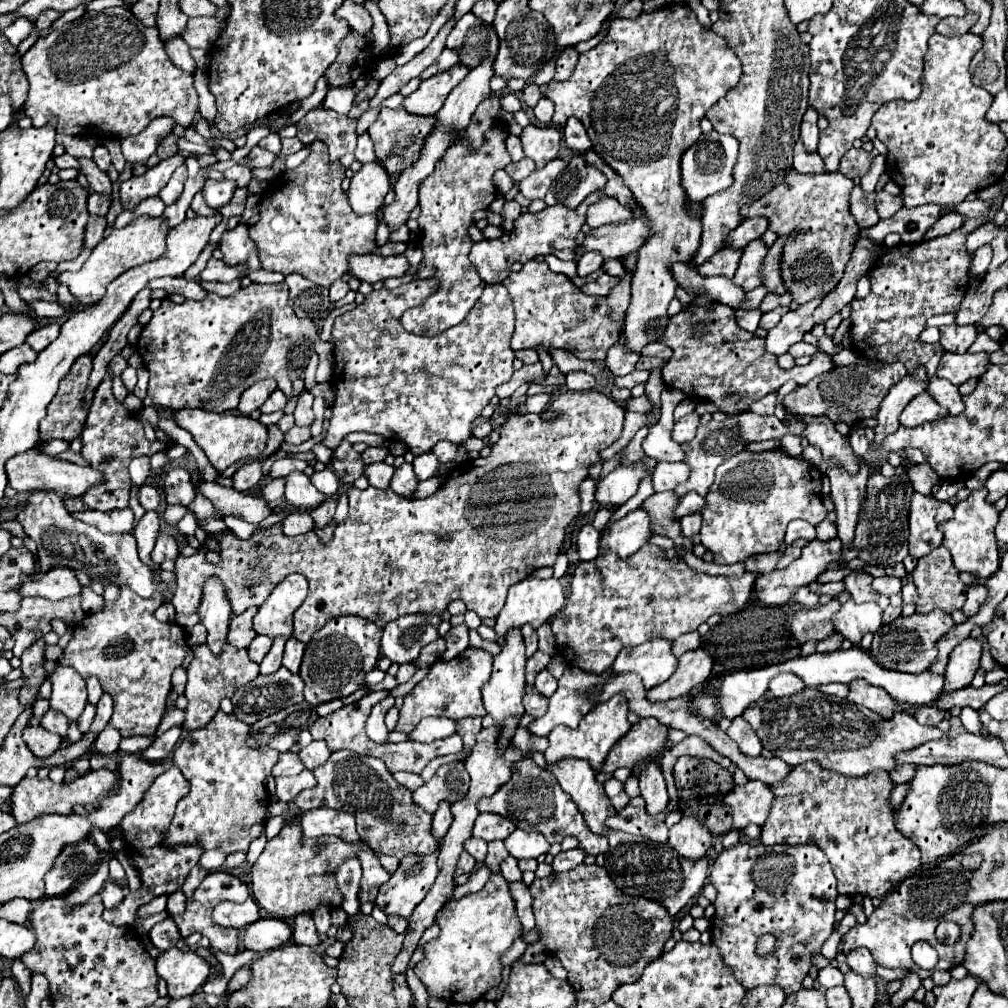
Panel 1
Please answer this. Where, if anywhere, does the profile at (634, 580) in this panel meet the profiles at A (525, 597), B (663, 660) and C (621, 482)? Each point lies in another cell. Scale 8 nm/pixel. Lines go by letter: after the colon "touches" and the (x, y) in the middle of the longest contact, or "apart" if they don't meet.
A: touches (561, 609)
B: touches (639, 645)
C: apart

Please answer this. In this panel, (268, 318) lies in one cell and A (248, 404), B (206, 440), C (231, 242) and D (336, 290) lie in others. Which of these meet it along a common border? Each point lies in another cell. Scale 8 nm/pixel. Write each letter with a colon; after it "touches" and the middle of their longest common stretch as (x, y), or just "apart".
A: touches (249, 387)
B: touches (205, 410)
C: apart
D: apart

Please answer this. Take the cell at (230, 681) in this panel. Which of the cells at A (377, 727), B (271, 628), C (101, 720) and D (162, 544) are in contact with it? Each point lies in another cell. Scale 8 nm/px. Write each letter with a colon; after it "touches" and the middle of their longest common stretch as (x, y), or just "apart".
A: apart
B: apart
C: apart
D: apart

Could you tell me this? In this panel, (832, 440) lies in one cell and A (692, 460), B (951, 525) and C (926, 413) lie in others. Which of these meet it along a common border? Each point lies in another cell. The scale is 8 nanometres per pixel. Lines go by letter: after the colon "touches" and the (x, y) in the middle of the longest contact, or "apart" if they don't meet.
A: touches (805, 425)
B: apart
C: apart

